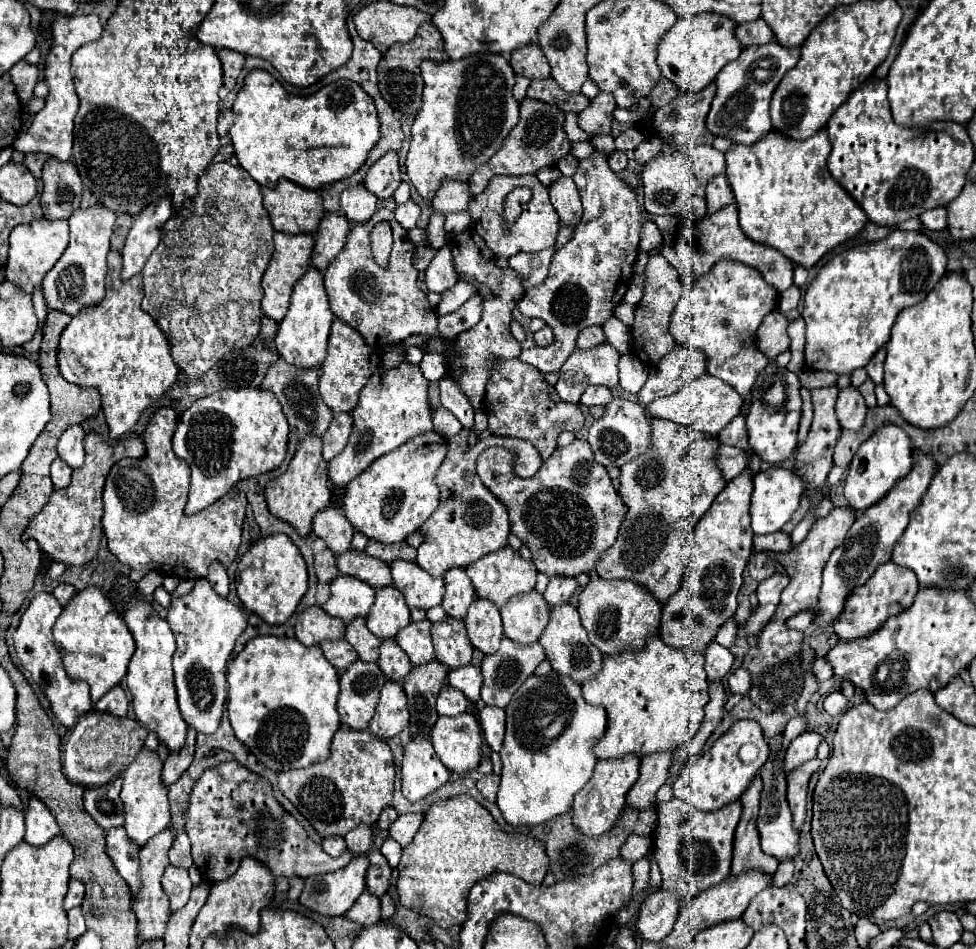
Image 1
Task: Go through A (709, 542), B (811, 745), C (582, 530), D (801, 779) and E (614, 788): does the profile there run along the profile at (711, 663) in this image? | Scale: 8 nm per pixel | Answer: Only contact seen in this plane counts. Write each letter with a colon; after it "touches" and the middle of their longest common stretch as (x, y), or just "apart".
A: touches (707, 647)
B: apart
C: apart
D: apart
E: apart

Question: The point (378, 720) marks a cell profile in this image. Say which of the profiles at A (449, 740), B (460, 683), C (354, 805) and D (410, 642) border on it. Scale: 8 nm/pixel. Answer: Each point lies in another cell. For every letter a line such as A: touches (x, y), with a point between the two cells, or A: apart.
A: apart
B: apart
C: touches (376, 735)
D: apart

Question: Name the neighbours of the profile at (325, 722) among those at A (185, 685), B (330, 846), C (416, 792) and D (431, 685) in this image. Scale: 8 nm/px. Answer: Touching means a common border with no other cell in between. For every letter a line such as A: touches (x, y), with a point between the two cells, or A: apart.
A: touches (227, 684)
B: apart
C: apart
D: apart

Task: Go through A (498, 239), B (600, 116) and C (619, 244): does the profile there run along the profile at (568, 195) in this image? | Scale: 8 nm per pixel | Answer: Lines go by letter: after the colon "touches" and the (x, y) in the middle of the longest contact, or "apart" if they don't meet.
A: touches (554, 207)
B: apart
C: touches (580, 201)

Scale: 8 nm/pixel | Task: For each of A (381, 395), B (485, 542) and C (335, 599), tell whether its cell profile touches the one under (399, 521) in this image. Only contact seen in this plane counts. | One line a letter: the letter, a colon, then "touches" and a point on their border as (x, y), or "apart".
A: touches (387, 453)
B: touches (437, 485)
C: apart

